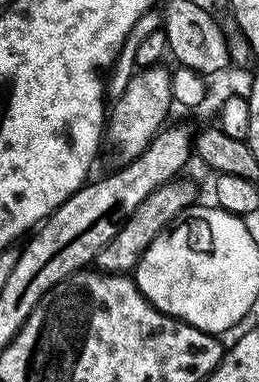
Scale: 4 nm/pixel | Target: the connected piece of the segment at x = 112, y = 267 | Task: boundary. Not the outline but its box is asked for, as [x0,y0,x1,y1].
[95,177,198,275]

